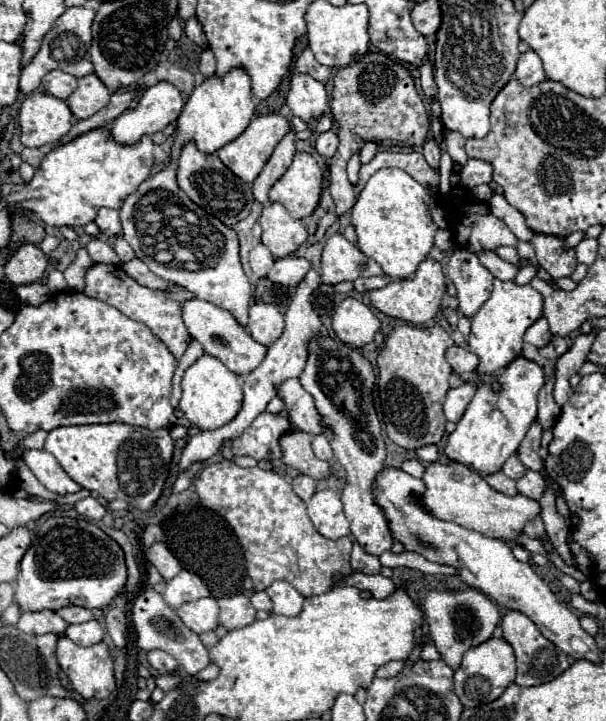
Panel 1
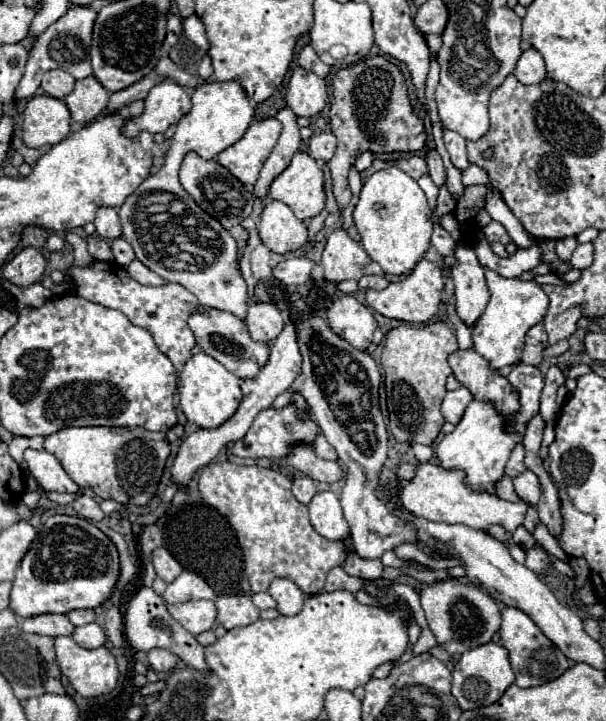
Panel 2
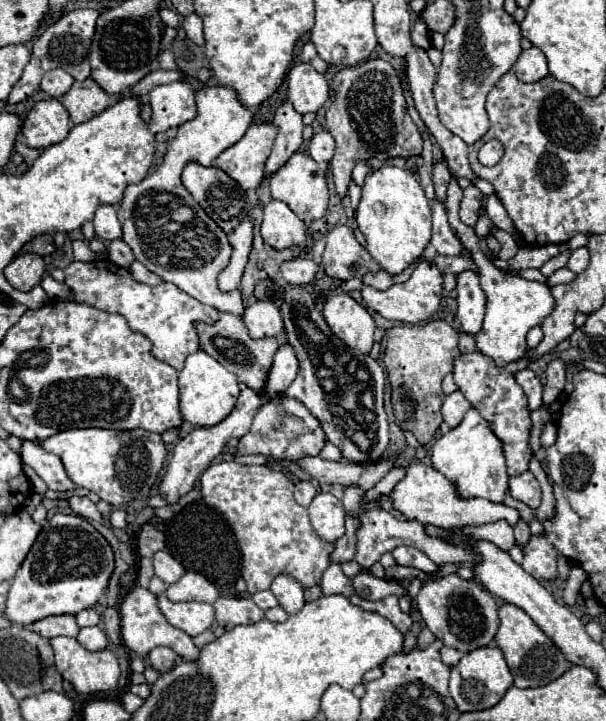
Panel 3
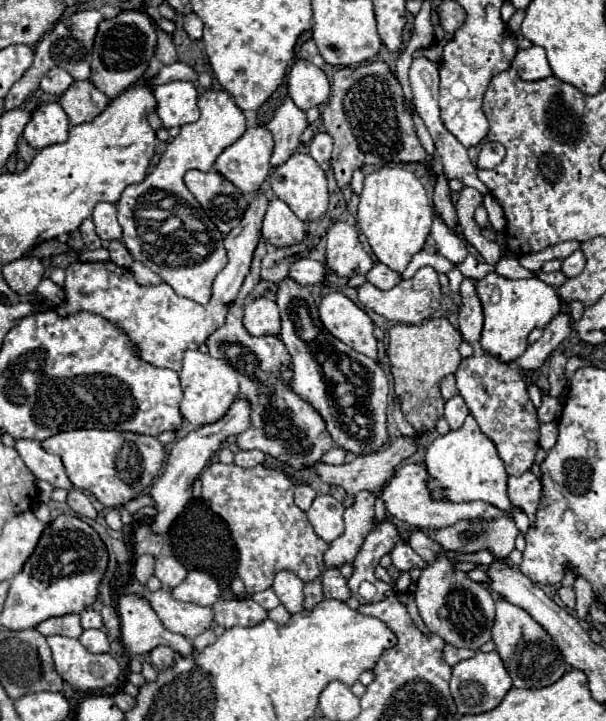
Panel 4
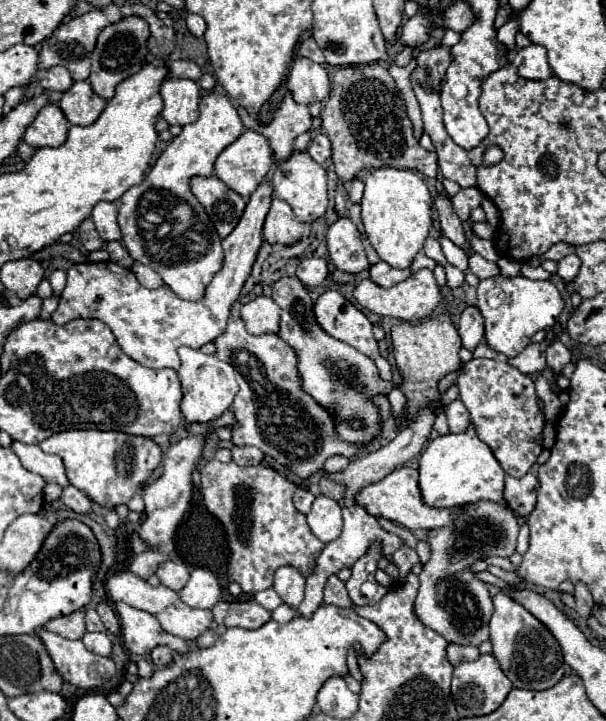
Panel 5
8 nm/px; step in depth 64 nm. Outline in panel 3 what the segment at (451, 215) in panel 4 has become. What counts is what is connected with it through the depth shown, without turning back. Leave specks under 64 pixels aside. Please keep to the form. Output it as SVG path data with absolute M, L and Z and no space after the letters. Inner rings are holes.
M444 162L434 164L434 190L436 190L436 200L446 200L446 188L450 184L450 172L444 166Z

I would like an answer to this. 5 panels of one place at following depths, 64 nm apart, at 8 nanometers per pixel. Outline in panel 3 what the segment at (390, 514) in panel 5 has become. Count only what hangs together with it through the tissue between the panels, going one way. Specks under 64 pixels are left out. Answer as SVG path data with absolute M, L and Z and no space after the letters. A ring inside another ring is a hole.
M410 464L406 466L406 476L392 488L390 492L392 508L400 512L406 520L416 520L422 526L438 526L438 528L454 528L454 526L478 526L496 520L506 520L512 526L518 522L520 514L506 504L494 504L484 498L462 500L454 492L454 484L448 482L440 472L436 472L428 464Z

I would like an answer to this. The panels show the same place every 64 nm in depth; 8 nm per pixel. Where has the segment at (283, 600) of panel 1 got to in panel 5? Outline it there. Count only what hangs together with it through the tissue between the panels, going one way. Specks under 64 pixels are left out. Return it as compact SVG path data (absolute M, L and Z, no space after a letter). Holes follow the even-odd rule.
M282 566L274 574L274 586L278 596L292 608L298 608L298 604L304 600L304 588L306 580L294 566Z

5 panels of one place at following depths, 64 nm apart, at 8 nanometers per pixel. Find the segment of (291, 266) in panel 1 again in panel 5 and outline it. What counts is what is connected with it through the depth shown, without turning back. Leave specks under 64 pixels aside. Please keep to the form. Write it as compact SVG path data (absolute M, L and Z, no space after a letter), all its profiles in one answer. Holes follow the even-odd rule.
M306 258L298 264L296 276L306 286L320 286L328 276L328 260L324 258Z

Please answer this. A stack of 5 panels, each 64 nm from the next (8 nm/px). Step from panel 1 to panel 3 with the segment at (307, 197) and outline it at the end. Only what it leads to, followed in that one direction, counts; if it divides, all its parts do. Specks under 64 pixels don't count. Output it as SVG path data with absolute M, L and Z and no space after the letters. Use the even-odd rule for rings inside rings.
M296 152L290 156L290 160L270 176L270 192L272 198L282 200L290 206L290 210L304 222L312 222L324 216L328 208L328 184L326 176L320 170L320 166L304 152Z

